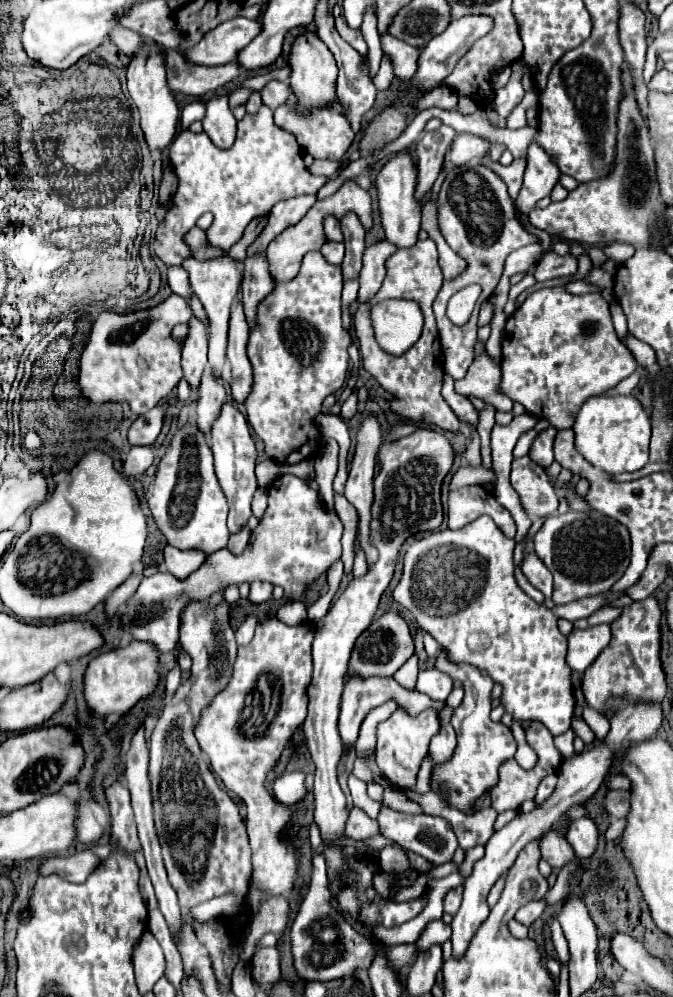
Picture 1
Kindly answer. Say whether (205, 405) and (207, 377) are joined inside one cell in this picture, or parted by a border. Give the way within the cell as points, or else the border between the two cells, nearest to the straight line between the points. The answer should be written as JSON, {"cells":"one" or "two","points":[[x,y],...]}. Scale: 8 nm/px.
{"cells":"one","points":[[207,391]]}

